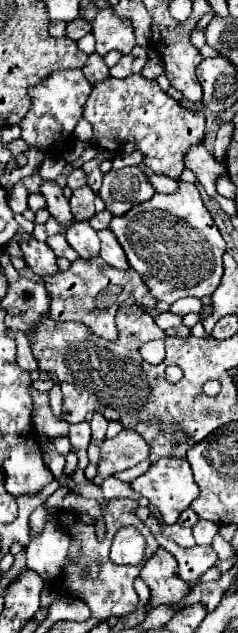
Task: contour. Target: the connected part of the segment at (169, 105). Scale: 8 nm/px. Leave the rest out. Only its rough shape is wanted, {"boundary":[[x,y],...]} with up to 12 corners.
{"boundary":[[142,75],[94,83],[92,143],[144,153],[172,179],[204,139],[186,111]]}

